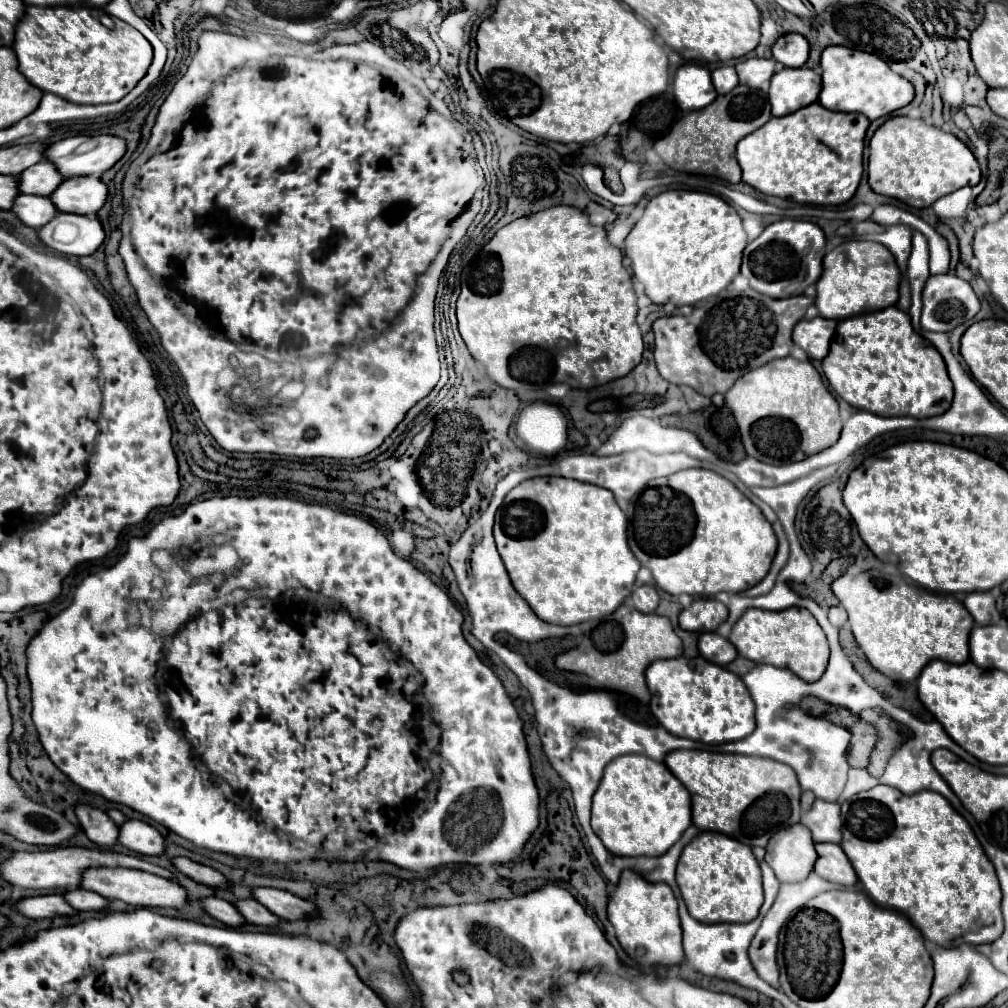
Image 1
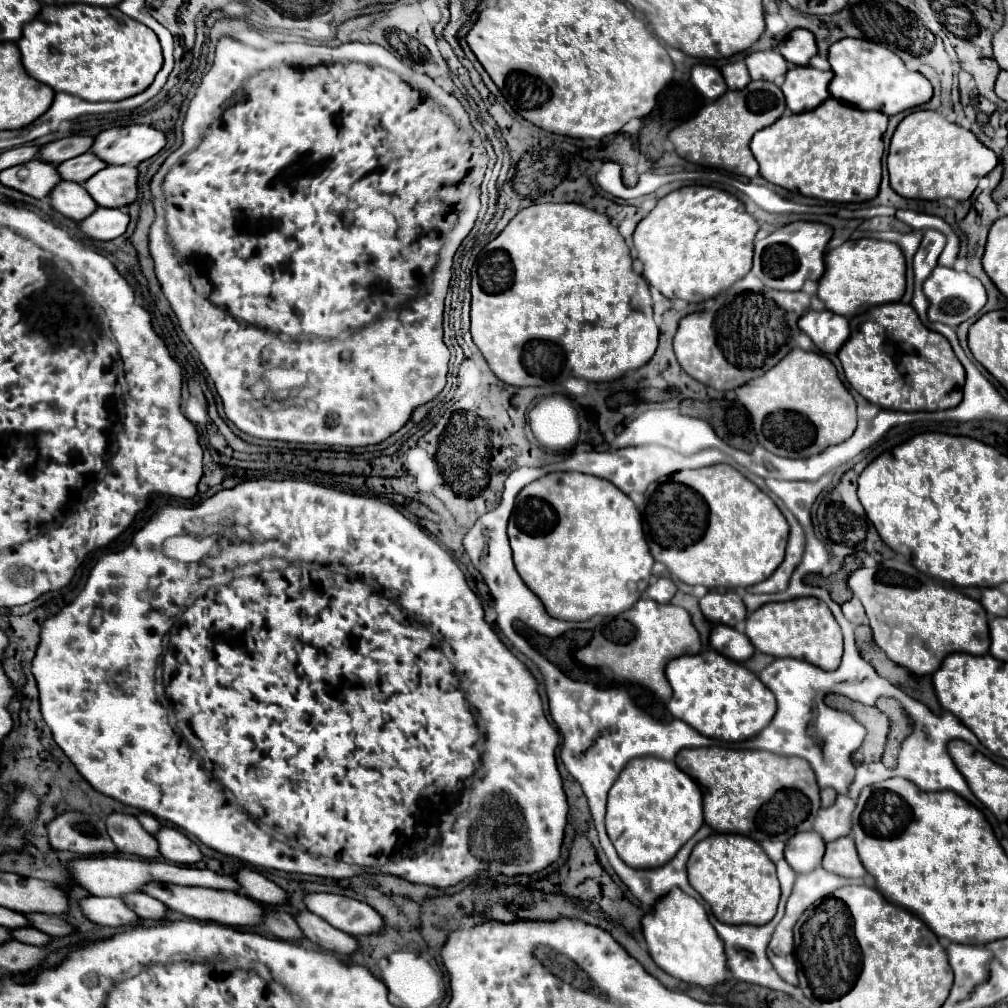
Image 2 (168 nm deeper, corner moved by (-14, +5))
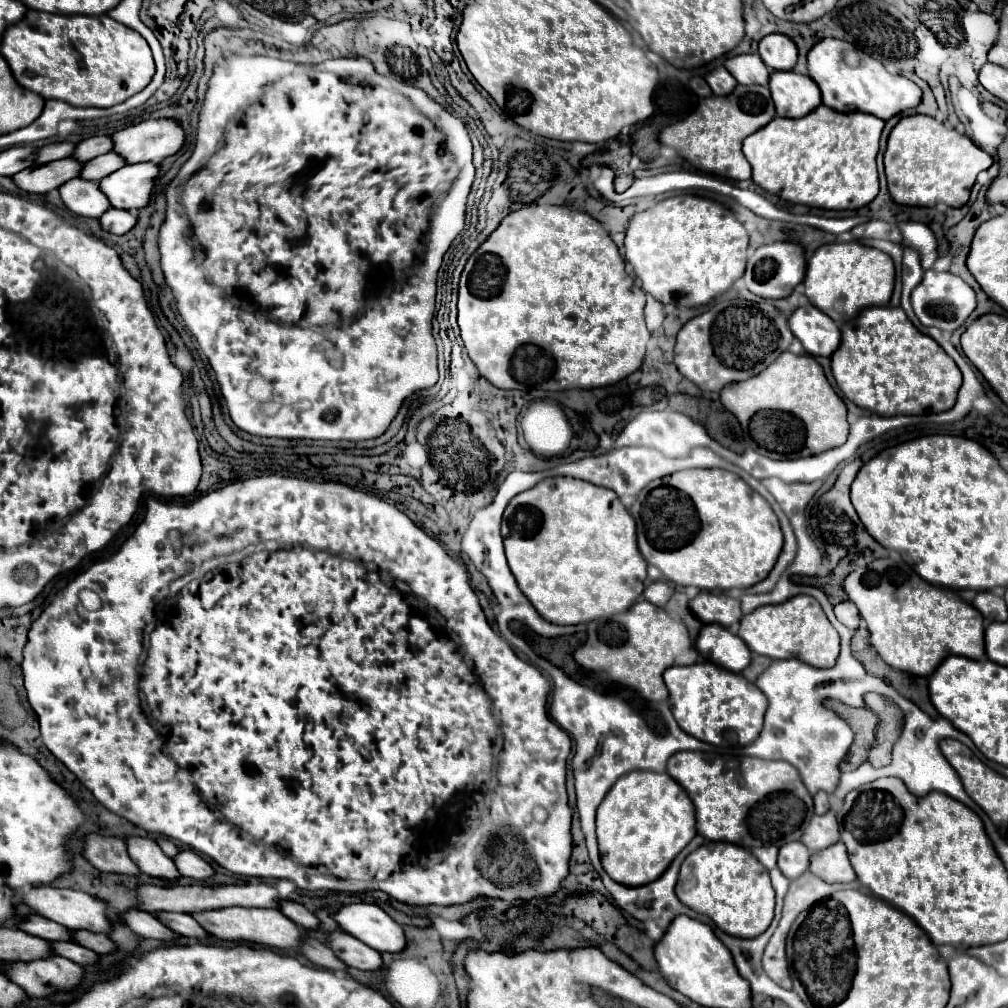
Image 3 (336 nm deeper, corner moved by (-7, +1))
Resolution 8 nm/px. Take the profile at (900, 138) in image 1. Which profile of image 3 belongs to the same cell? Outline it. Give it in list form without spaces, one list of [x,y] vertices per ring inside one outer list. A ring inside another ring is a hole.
[[[905,116],[891,130],[885,150],[887,186],[897,204],[903,206],[935,206],[945,202],[951,208],[961,208],[969,200],[969,192],[981,170],[993,164],[991,156],[983,152],[965,134],[945,128],[931,116]]]

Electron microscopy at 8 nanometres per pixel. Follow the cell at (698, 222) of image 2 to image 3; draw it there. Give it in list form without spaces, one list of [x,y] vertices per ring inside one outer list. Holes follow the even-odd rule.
[[[683,194],[661,200],[653,208],[639,212],[631,218],[625,236],[625,258],[639,276],[643,290],[651,294],[655,300],[663,304],[699,306],[707,304],[715,294],[725,292],[735,280],[743,276],[747,264],[747,246],[747,230],[739,220],[735,220],[731,210],[723,208],[715,200]]]

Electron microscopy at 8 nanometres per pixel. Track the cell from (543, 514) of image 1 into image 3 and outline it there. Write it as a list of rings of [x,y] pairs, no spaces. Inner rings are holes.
[[[569,476],[545,478],[507,504],[501,536],[517,586],[535,610],[553,624],[579,624],[625,612],[645,588],[647,562],[637,548],[635,520],[609,488],[599,488]]]

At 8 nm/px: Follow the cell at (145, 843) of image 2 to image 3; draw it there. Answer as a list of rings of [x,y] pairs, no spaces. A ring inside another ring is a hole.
[[[129,836],[125,838],[125,844],[129,848],[129,856],[135,860],[139,870],[151,878],[161,878],[161,880],[177,880],[181,874],[175,868],[175,862],[163,854],[157,842],[149,838],[139,838],[139,836]]]

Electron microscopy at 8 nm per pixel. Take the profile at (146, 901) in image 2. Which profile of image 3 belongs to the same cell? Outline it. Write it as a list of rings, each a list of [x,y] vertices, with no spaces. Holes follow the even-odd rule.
[[[157,912],[155,914],[163,924],[167,924],[171,930],[175,930],[177,934],[183,936],[193,936],[199,940],[207,940],[211,934],[205,932],[203,926],[197,924],[197,920],[193,920],[193,916],[189,914],[177,914],[177,912]]]

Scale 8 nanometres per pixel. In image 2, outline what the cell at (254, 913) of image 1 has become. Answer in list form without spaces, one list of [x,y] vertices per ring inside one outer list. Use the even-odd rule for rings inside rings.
[[[300,910],[296,914],[296,924],[300,926],[300,930],[304,932],[306,938],[316,942],[324,950],[338,952],[338,954],[352,954],[356,950],[354,936],[330,926],[328,922],[320,920],[316,914],[312,914],[308,910]]]

